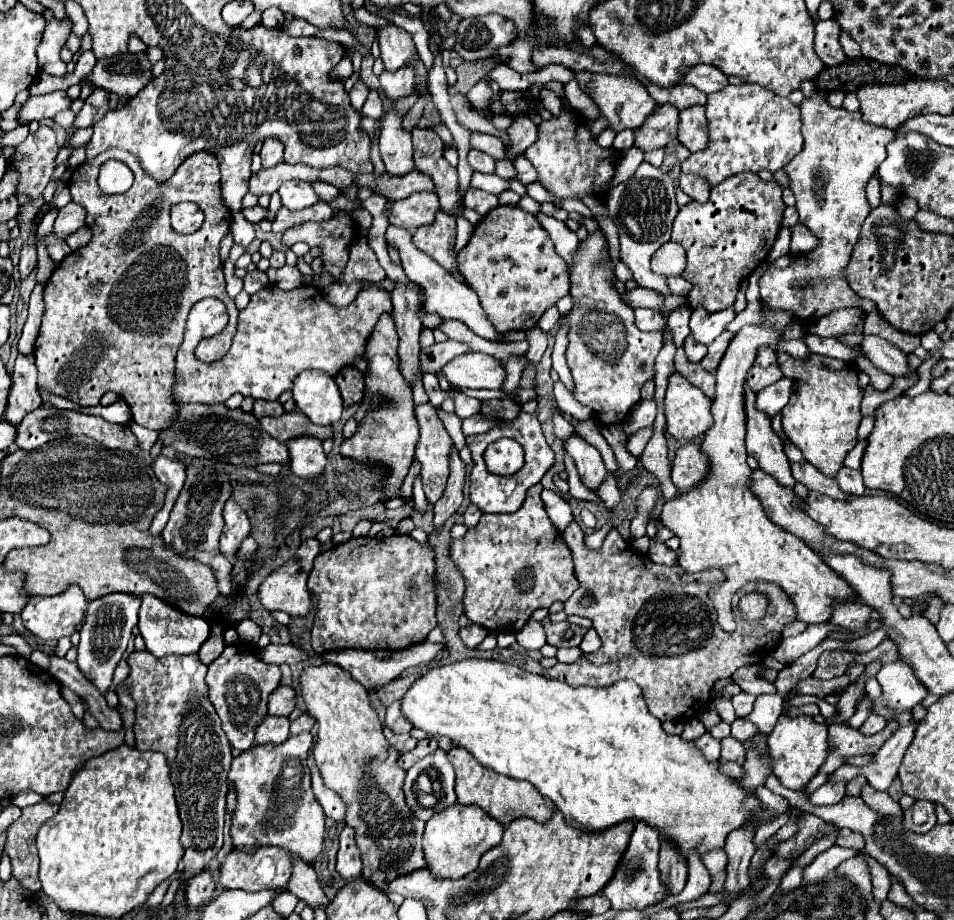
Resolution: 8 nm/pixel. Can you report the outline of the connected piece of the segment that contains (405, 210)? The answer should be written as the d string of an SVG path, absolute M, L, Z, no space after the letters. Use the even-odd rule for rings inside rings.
M413 194L393 204L389 222L399 228L415 230L423 224L431 224L435 220L437 210L439 210L439 200L435 194Z

